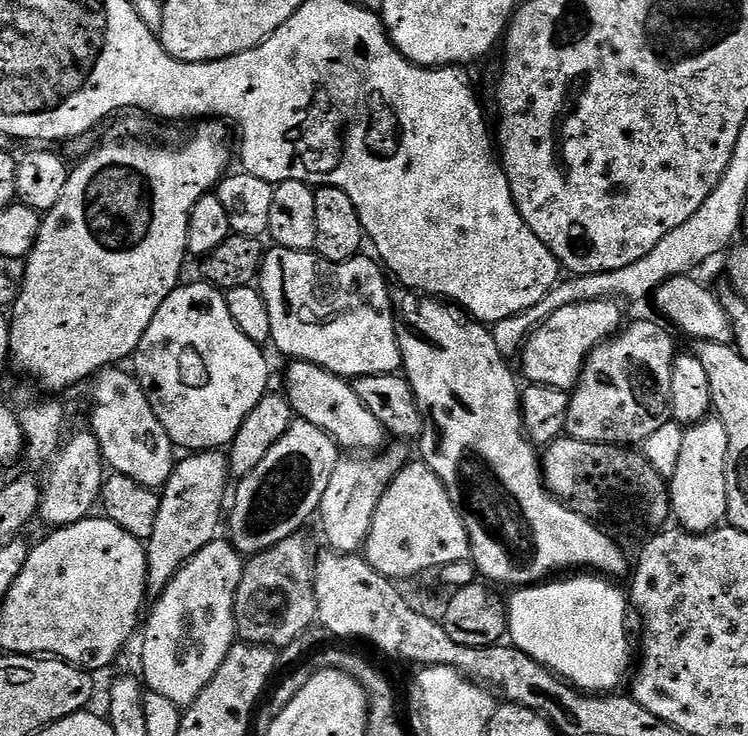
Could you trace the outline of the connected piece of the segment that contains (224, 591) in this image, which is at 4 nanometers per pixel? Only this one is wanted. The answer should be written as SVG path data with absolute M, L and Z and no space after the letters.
M227 539L211 540L181 566L166 590L155 597L156 605L152 613L150 608L142 628L142 680L147 691L170 698L183 710L206 690L210 678L218 674L218 666L226 662L226 654L238 640L234 598L245 563L245 557Z

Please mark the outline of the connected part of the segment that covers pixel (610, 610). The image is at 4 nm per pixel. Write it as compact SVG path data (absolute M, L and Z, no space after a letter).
M572 574L569 580L560 580L564 578L552 578L542 584L533 584L527 588L517 588L507 597L508 605L508 636L511 643L519 652L525 652L530 658L534 658L542 666L546 666L555 672L562 680L568 681L573 688L580 689L581 692L589 694L612 694L617 691L616 688L625 680L630 672L630 664L628 668L628 632L624 629L624 623L628 620L628 612L630 616L630 600L624 592L619 588L619 583L613 582L611 579L605 578L599 574Z

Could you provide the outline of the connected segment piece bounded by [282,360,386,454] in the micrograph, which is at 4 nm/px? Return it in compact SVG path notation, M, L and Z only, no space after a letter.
M292 360L289 365L284 372L282 392L299 419L318 426L318 430L326 433L336 445L344 450L349 448L352 454L372 454L385 447L384 425L374 418L374 414L370 414L370 410L366 410L366 406L362 406L358 394L354 394L351 383L345 377L336 376L305 360Z

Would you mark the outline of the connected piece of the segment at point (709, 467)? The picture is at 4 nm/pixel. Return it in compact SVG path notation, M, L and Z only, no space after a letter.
M709 415L707 420L683 429L682 450L678 466L668 480L670 512L685 532L713 532L728 518L728 491L726 490L726 458L730 438L719 416Z

